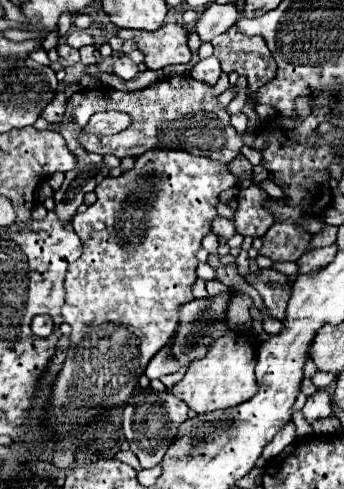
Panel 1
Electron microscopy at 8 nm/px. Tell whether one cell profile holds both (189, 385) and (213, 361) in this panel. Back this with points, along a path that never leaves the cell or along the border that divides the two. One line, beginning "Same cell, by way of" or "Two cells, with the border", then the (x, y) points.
Same cell, by way of (203, 371)

